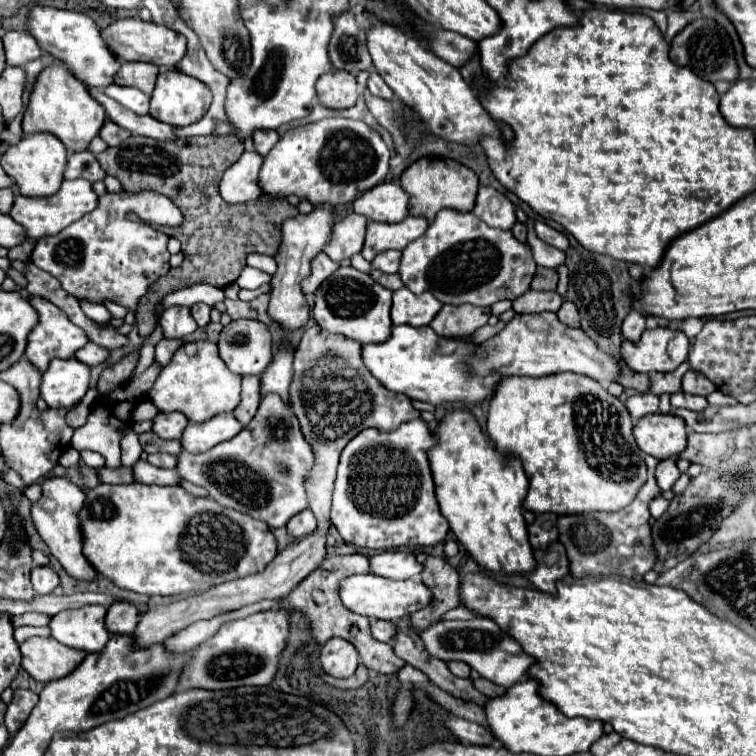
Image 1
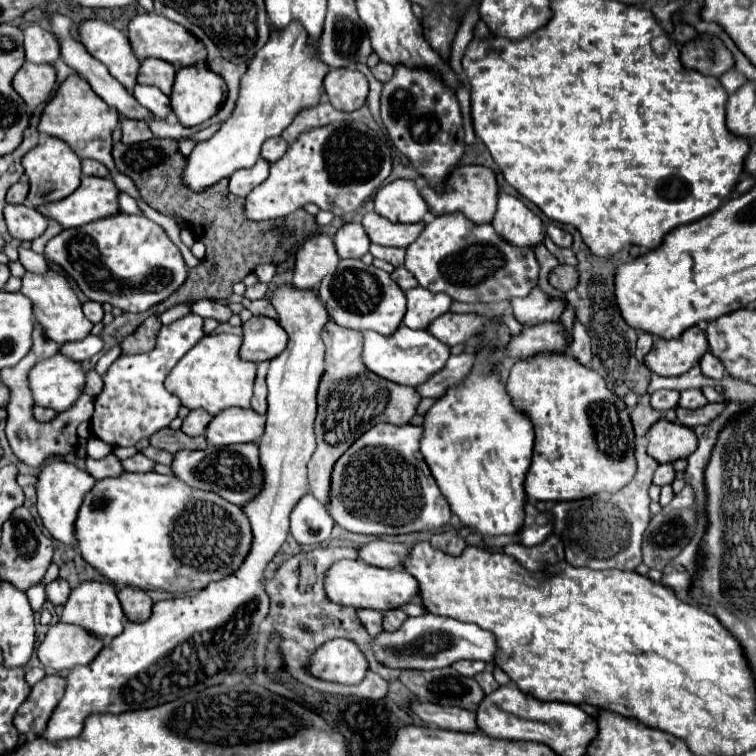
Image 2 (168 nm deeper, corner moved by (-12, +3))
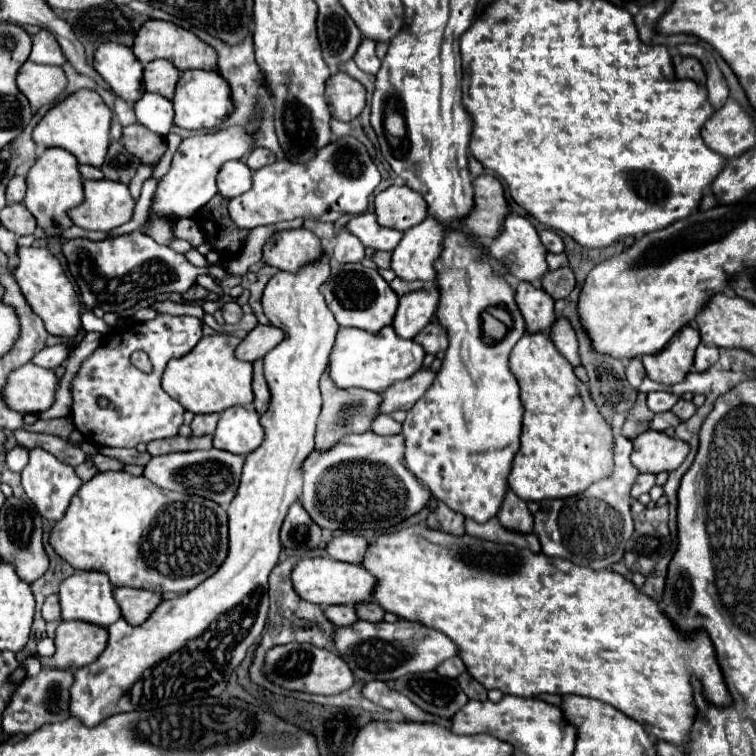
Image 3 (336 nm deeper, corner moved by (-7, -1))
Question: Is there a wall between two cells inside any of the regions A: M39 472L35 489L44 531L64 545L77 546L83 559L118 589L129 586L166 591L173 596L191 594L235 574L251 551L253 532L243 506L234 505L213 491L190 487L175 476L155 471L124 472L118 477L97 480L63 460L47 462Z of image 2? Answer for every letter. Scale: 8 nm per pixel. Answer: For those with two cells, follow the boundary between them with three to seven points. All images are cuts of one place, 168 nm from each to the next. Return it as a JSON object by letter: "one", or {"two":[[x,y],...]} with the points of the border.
{"A":{"two":[[96,479],[83,498],[77,512],[75,519],[75,539],[77,545]]}}

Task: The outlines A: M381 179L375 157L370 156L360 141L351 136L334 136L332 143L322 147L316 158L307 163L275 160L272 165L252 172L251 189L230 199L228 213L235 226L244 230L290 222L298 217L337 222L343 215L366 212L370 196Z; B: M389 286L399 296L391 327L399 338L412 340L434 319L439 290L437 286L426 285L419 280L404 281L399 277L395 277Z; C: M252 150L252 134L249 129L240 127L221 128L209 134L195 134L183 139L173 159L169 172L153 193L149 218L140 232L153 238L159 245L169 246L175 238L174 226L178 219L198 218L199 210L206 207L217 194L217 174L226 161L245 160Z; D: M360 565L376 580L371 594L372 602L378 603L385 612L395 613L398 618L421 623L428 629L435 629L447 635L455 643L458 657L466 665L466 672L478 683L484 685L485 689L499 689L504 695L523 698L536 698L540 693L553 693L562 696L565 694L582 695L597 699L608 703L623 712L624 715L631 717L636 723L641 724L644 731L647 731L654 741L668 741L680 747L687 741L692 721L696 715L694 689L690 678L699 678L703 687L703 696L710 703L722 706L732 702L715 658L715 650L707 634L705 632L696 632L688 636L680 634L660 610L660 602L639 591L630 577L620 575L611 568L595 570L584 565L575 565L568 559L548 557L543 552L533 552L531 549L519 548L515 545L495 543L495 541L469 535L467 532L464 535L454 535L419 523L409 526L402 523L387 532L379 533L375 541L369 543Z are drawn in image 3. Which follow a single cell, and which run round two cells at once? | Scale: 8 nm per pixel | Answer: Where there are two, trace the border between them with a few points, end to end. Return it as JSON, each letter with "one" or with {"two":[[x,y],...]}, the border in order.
{"A":"one","B":{"two":[[426,285],[407,292],[399,298]]},"C":"one","D":"one"}

